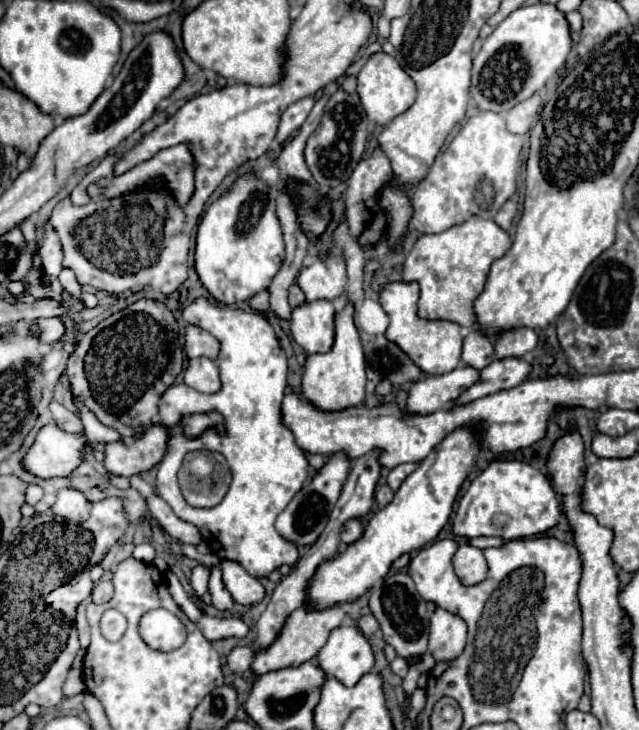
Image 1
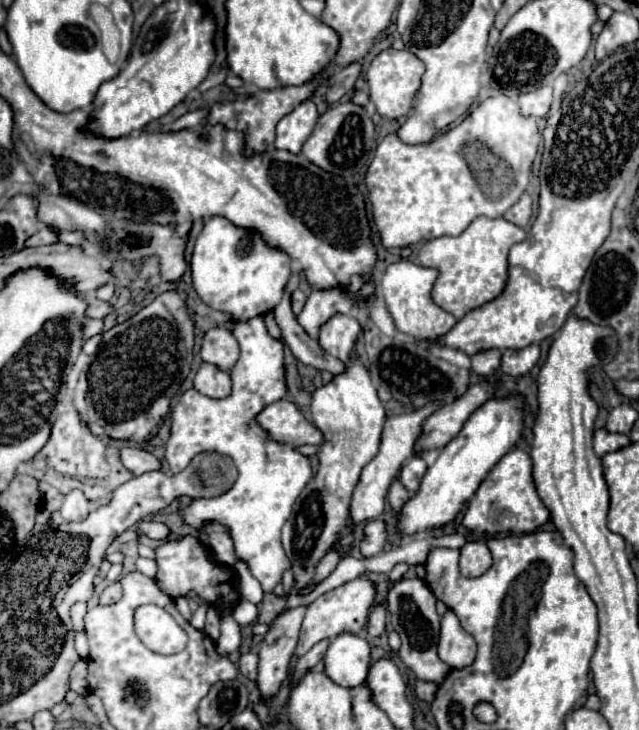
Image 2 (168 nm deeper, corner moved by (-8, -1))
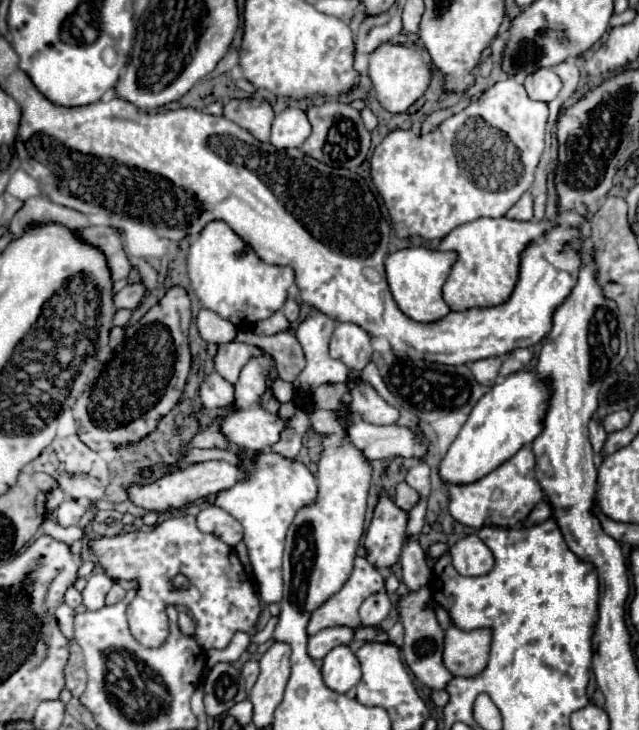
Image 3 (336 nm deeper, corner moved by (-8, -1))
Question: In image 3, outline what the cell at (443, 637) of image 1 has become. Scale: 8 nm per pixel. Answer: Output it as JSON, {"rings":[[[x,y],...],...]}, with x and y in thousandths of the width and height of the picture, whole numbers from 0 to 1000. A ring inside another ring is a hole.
{"rings":[[[714,856],[698,862],[695,875],[695,911],[707,925],[717,927],[739,927],[748,925],[767,892],[767,864],[745,862],[745,864],[723,864]]]}

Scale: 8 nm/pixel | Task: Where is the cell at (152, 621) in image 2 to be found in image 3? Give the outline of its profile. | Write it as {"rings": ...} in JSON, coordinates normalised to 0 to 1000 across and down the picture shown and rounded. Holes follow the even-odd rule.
{"rings":[[[288,705],[260,711],[235,727],[213,727],[185,736],[163,736],[144,744],[153,771],[166,785],[166,774],[194,774],[188,793],[213,793],[219,807],[207,832],[200,832],[203,867],[225,886],[250,886],[263,875],[260,829],[288,829],[300,834],[307,851],[307,878],[319,889],[354,889],[369,864],[397,859],[407,842],[404,815],[394,796],[372,768],[363,749],[335,733],[322,733],[307,722],[307,708]],[[288,788],[297,796],[294,807],[272,807],[269,790]]]}

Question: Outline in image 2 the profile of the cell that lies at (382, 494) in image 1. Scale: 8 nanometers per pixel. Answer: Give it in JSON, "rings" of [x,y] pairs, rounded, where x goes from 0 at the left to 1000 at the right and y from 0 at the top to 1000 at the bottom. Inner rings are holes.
{"rings":[[[617,656],[613,664],[610,664],[610,673],[607,673],[607,689],[610,689],[610,695],[617,700],[626,700],[642,681],[645,681],[645,675],[638,675],[638,670],[623,656]]]}

